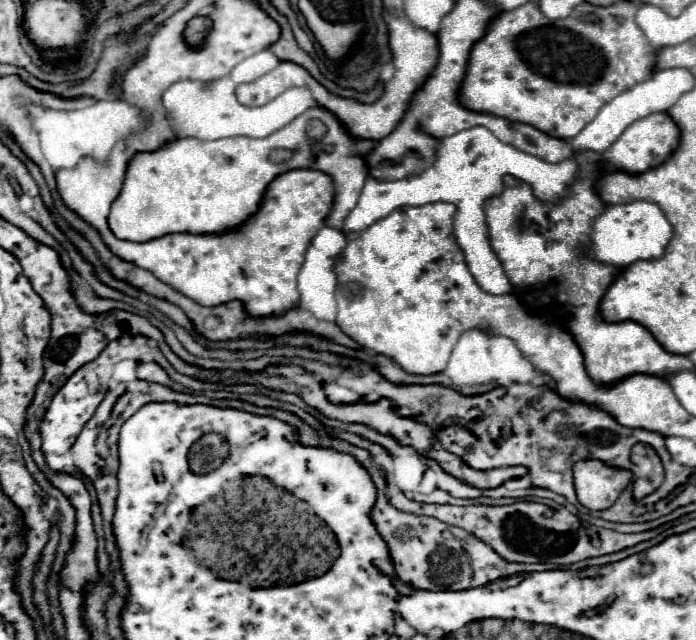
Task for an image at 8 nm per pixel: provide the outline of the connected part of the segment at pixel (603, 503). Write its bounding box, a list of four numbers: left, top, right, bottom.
[573,459,631,511]

